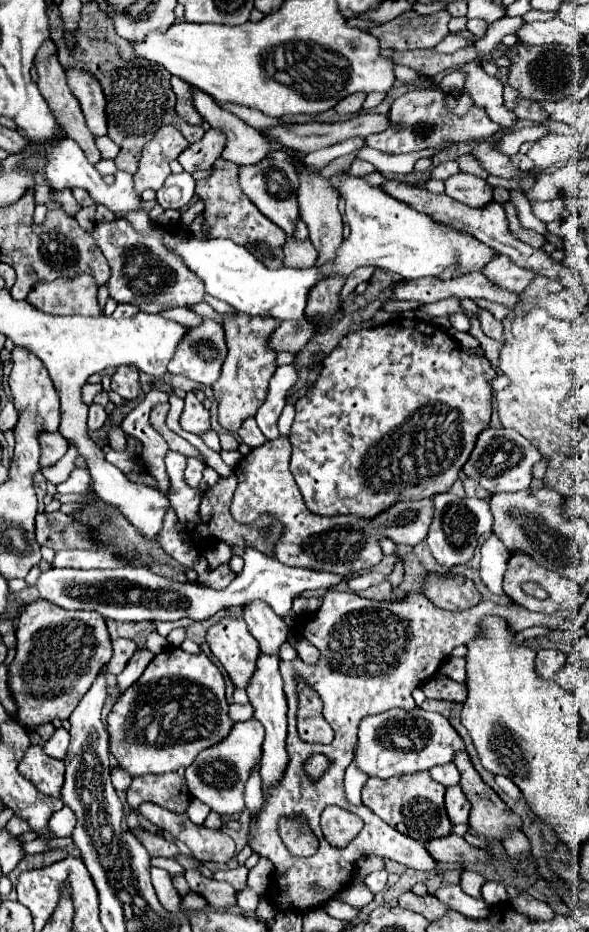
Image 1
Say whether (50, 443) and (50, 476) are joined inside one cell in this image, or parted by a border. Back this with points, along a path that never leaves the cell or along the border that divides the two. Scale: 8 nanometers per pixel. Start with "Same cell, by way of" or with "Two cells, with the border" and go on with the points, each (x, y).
Two cells, with the border (40, 469), (50, 468), (51, 466), (54, 466), (67, 453), (67, 451), (69, 450), (69, 445)

